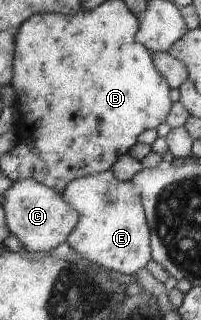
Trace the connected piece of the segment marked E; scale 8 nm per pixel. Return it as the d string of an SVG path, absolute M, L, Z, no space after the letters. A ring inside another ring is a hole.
M106 170L72 180L61 193L81 215L81 220L66 240L77 254L99 267L132 275L151 260L150 225L146 212L143 212L142 196L133 182L119 180L113 171Z

